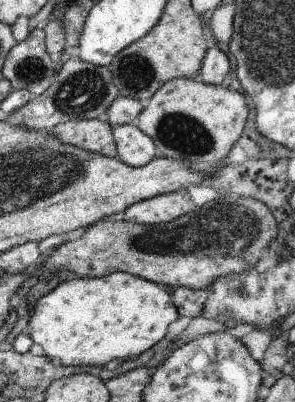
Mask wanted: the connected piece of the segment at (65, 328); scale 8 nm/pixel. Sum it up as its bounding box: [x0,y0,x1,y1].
[29,272,179,366]

